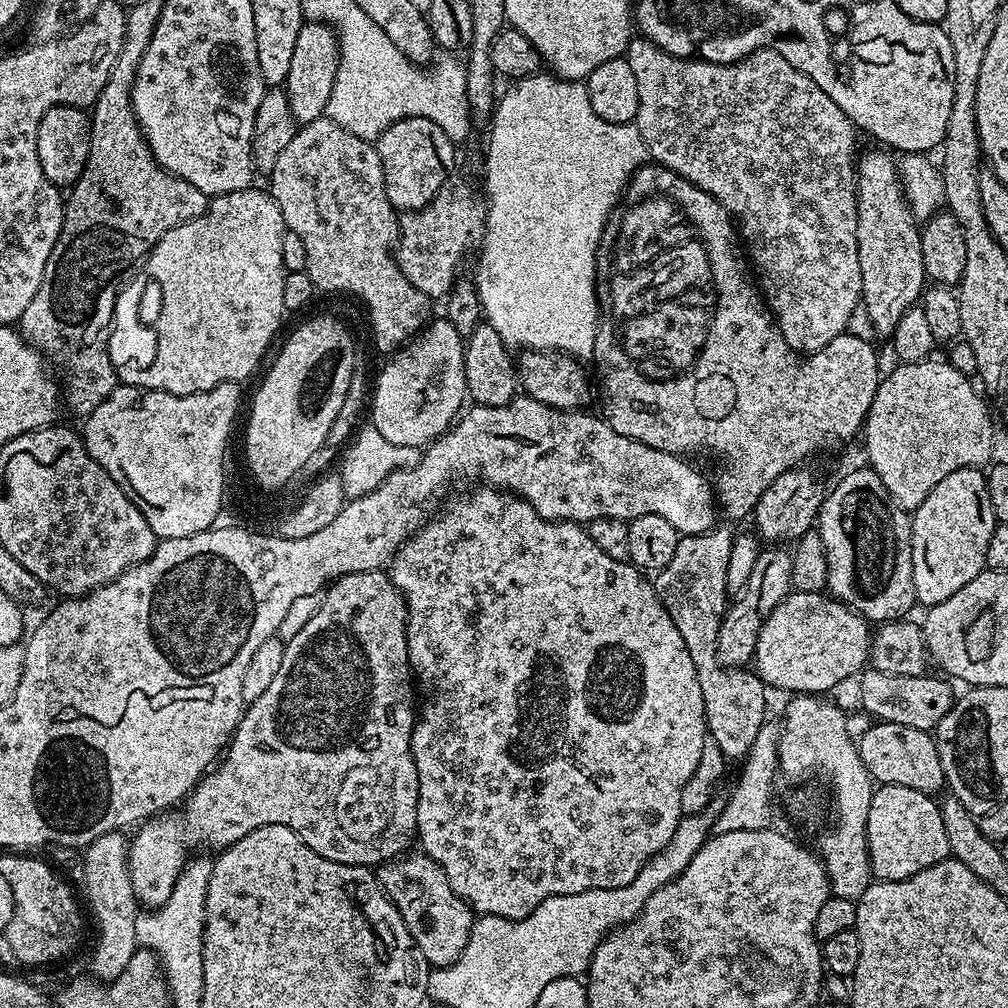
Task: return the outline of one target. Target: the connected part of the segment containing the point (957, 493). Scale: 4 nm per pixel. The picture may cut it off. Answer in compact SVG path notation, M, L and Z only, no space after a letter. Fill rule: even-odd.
M979 467L963 468L962 470L954 470L954 474L946 474L946 478L942 478L942 482L938 482L938 486L934 486L934 490L930 490L930 494L926 494L926 498L921 504L914 509L914 515L911 517L912 525L912 565L914 566L914 594L917 601L921 605L931 606L938 602L946 602L946 598L950 598L950 594L958 594L958 590L962 590L962 586L966 586L966 582L970 582L978 575L985 571L986 565L986 546L990 546L990 534L994 534L997 526L997 518L994 510L990 506L990 490L988 489L987 475Z

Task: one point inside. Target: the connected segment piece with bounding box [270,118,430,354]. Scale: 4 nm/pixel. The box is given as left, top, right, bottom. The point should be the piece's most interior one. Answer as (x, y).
(329, 184)

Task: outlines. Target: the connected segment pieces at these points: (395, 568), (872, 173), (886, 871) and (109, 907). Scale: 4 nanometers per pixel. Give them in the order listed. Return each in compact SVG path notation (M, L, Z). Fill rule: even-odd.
M484 486L484 487L488 487L488 488L480 488L480 489L478 489L478 490L477 490L477 492L472 492L472 493L470 493L470 494L469 494L469 496L468 496L468 497L466 497L466 498L465 498L465 500L464 500L464 501L462 501L462 502L461 502L461 504L456 504L456 505L454 505L454 506L453 506L453 508L452 508L452 509L450 509L450 510L449 510L449 512L448 512L448 513L446 513L446 514L445 514L445 516L444 516L444 517L442 517L442 518L441 518L441 520L432 520L432 519L429 519L429 520L428 520L428 521L427 521L427 523L425 523L425 524L424 524L424 525L423 525L423 526L421 526L421 527L419 527L419 528L417 528L417 529L416 529L416 531L415 531L415 532L413 532L413 533L412 533L412 535L411 535L411 536L409 536L409 537L408 537L408 539L407 539L407 540L405 540L405 541L404 541L404 544L403 544L403 546L401 546L401 548L399 548L399 550L397 550L397 551L396 551L396 554L395 554L395 556L393 556L393 557L392 557L392 559L391 559L391 561L390 561L390 579L391 579L391 581L392 581L392 583L393 583L393 584L395 584L395 585L396 585L396 587L397 587L397 588L399 588L399 589L400 589L400 593L402 593L402 594L403 594L403 595L404 595L404 602L405 602L405 604L407 604L407 605L408 605L408 661L410 661L410 663L411 663L411 664L412 664L412 670L413 670L413 673L415 673L415 675L416 675L416 676L417 676L417 677L418 677L418 696L419 696L419 699L420 699L420 701L419 701L419 704L418 704L418 715L417 715L417 717L416 717L416 722L415 722L415 724L413 724L413 725L412 725L412 757L413 757L413 758L414 758L414 764L415 764L415 766L416 766L416 769L417 769L417 770L418 770L418 794L419 794L419 795L420 795L420 797L419 797L419 798L418 798L418 799L416 799L416 831L417 831L417 833L418 833L418 844L419 844L419 840L420 840L420 844L421 844L421 845L420 845L420 844L419 844L419 847L420 847L420 848L421 848L421 849L423 849L423 851L424 851L424 852L425 852L425 853L426 853L426 854L427 854L427 855L428 855L428 856L429 856L429 857L431 857L431 859L432 859L432 860L433 860L433 861L435 861L435 863L436 863L436 864L439 864L439 865L440 865L440 869L441 869L441 870L442 870L442 871L444 871L444 873L445 873L445 874L446 874L446 878L447 878L447 879L448 879L448 884L449 884L449 885L451 885L451 887L452 887L452 889L454 889L454 890L455 890L455 892L456 892L456 895L458 895L458 896L461 896L461 897L463 897L463 899L464 899L464 900L467 900L467 901L468 901L468 903L469 903L469 904L471 904L471 905L472 905L472 907L473 907L473 909L475 909L475 911L476 911L476 912L477 912L477 913L480 913L480 914L483 914L483 915L486 915L486 916L509 916L509 917L511 917L511 918L512 918L512 919L519 919L519 918L520 918L520 917L522 917L522 916L526 916L526 915L528 915L528 913L530 913L530 912L532 912L532 911L534 911L534 910L535 910L535 909L536 909L536 908L537 908L537 907L538 907L538 905L539 905L539 904L543 904L543 903L545 903L545 901L547 901L547 899L548 899L548 897L549 897L549 896L561 896L561 895L562 895L562 894L578 894L578 893L579 893L579 892L585 892L585 891L586 891L586 890L590 890L590 889L591 889L591 888L617 888L617 887L619 887L619 886L623 886L623 885L625 885L625 884L627 884L627 883L628 883L628 881L629 881L629 880L631 880L631 879L632 879L632 877L633 877L633 876L635 876L635 875L636 875L636 873L637 873L637 872L639 872L639 871L640 871L640 869L641 869L641 868L643 868L643 867L644 867L644 865L645 865L645 863L646 863L646 861L647 861L647 860L648 860L648 859L649 859L649 858L651 858L651 857L653 857L653 856L655 856L655 855L656 855L656 853L657 853L657 852L659 852L659 851L661 851L661 849L663 849L663 847L664 847L664 845L665 845L665 844L668 844L668 843L669 843L669 842L670 842L670 838L671 838L671 837L672 837L672 836L673 836L673 834L675 834L675 832L676 832L676 828L677 828L677 826L678 826L678 825L680 825L680 822L681 822L681 819L682 819L682 813L683 813L683 806L682 806L682 794L683 794L683 788L684 788L684 787L685 787L685 786L686 786L686 784L687 784L687 782L688 782L688 780L689 780L689 779L690 779L690 777L691 777L691 776L692 776L692 775L694 775L694 774L695 774L695 771L696 771L696 770L697 770L697 769L698 769L698 762L699 762L699 759L700 759L700 758L701 758L701 756L702 756L702 752L703 752L703 746L704 746L704 744L705 744L705 741L706 741L706 721L705 721L705 718L704 718L704 699L703 699L703 698L702 698L702 690L701 690L701 689L700 689L700 677L699 677L699 676L697 676L697 675L696 675L696 667L695 667L695 666L694 666L694 658L690 658L690 650L686 650L686 642L682 642L682 634L678 634L678 626L674 626L674 622L673 622L673 621L672 621L672 619L671 619L671 618L670 618L670 614L669 614L669 613L668 613L668 611L666 611L666 609L664 609L664 604L663 604L663 602L662 602L662 601L661 601L661 600L660 600L660 598L659 598L659 596L657 596L657 594L656 594L656 589L655 589L655 587L653 587L653 585L652 585L652 584L651 584L651 583L650 583L650 580L649 580L649 577L648 577L648 580L647 580L647 578L646 578L646 577L644 577L644 576L647 576L647 575L645 575L645 573L644 573L644 572L643 572L643 571L641 571L641 569L639 569L639 568L637 568L637 567L636 567L636 565L635 565L635 564L633 564L633 563L631 563L631 562L625 562L625 561L624 561L624 560L623 560L623 559L620 559L620 558L617 558L617 557L615 557L615 556L612 556L612 555L610 555L610 553L608 553L608 552L607 552L607 551L606 551L606 550L602 550L602 546L598 546L598 545L597 545L597 544L595 544L595 542L593 542L593 540L592 540L592 537L591 537L591 536L589 536L589 535L588 535L588 533L587 533L587 531L585 531L585 529L584 529L584 528L583 528L583 527L581 527L581 525L580 525L580 524L579 524L579 523L576 523L576 522L569 522L569 521L566 521L566 520L547 520L547 519L546 519L546 518L545 518L545 517L544 517L544 516L540 516L540 514L539 514L539 512L538 512L538 510L536 510L536 509L535 509L535 508L534 508L534 506L533 506L533 505L532 505L532 504L530 504L530 503L528 503L528 501L526 501L526 500L524 500L524 499L523 499L523 497L521 497L521 496L519 496L519 495L517 495L517 494L516 494L516 493L515 493L515 492L509 492L509 491L507 491L507 490L499 490L499 489L496 489L496 488L495 488L495 487L492 487L492 486Z
M868 152L859 157L858 175L856 178L856 209L858 210L858 230L856 241L858 242L858 262L862 270L862 308L868 311L868 320L878 335L884 338L891 337L896 331L902 314L908 311L921 299L926 287L926 273L922 262L922 246L920 245L921 229L914 219L911 207L907 206L906 198L901 192L901 179L889 153Z
M881 784L873 791L870 814L866 814L866 842L872 875L876 880L910 878L938 862L949 859L950 856L946 826L942 826L939 803L933 797L922 794L918 790L910 790L910 786Z
M123 831L107 832L83 849L84 892L96 919L96 945L92 948L91 975L97 981L107 982L118 978L138 950L136 943L136 917L138 901L128 873L129 837Z

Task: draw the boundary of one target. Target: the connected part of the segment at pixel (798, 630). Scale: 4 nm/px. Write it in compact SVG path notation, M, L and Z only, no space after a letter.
M789 591L783 602L775 604L764 617L756 643L754 671L769 689L781 688L787 694L828 694L835 684L852 675L853 679L869 663L870 628L868 632L867 627L865 618L841 600L818 592Z

